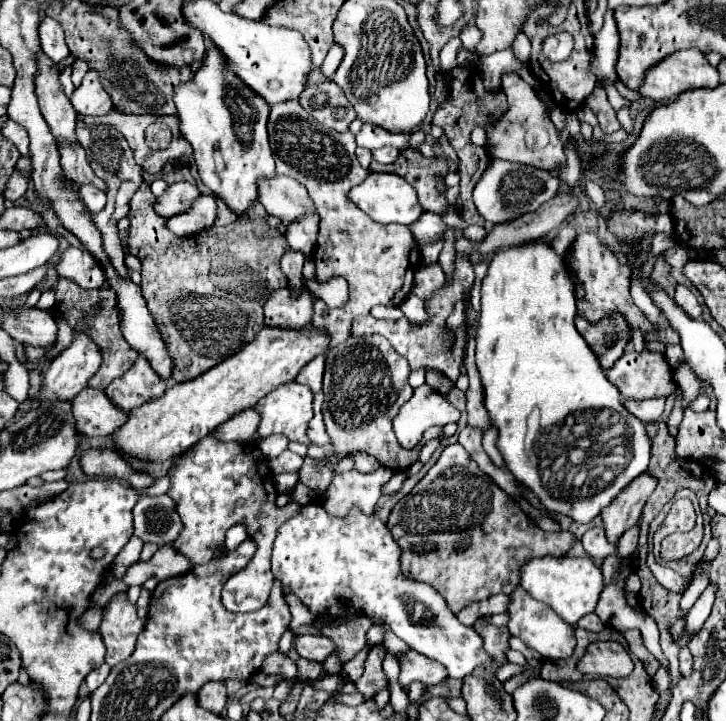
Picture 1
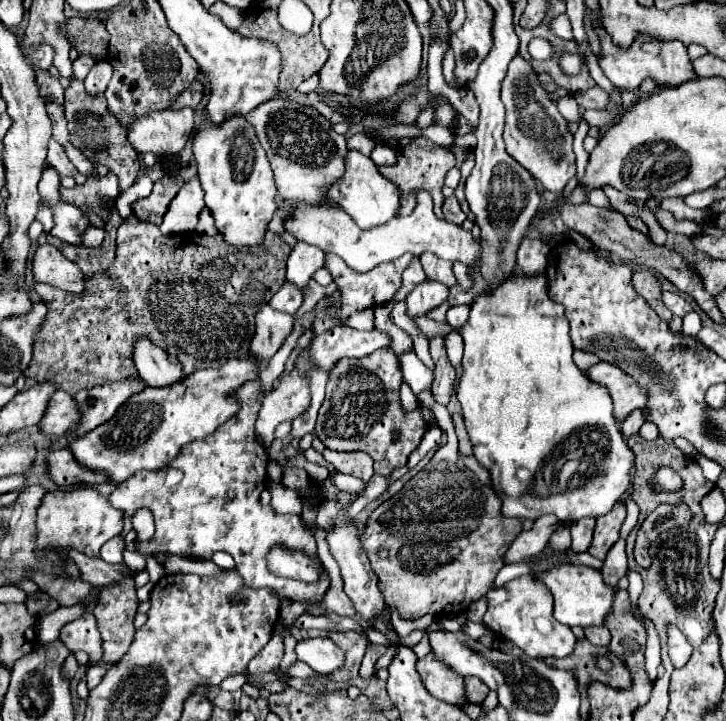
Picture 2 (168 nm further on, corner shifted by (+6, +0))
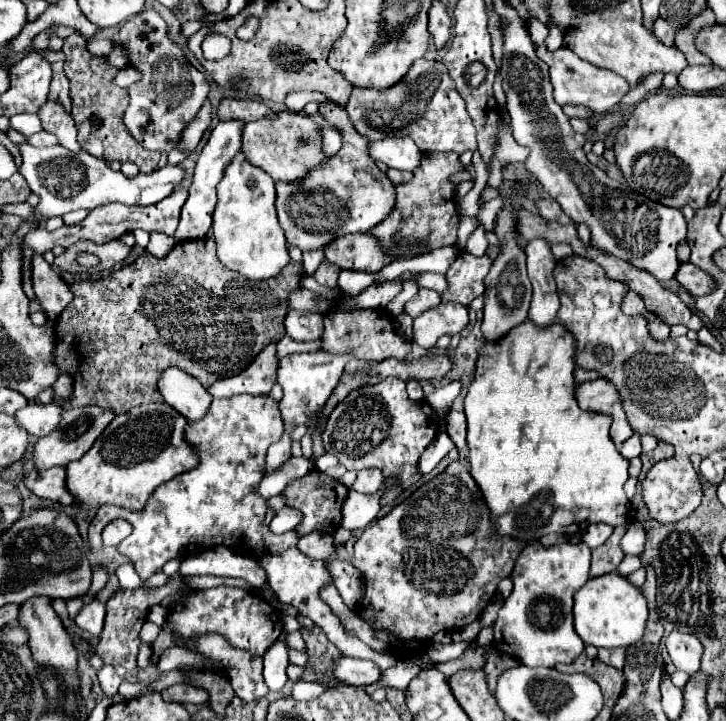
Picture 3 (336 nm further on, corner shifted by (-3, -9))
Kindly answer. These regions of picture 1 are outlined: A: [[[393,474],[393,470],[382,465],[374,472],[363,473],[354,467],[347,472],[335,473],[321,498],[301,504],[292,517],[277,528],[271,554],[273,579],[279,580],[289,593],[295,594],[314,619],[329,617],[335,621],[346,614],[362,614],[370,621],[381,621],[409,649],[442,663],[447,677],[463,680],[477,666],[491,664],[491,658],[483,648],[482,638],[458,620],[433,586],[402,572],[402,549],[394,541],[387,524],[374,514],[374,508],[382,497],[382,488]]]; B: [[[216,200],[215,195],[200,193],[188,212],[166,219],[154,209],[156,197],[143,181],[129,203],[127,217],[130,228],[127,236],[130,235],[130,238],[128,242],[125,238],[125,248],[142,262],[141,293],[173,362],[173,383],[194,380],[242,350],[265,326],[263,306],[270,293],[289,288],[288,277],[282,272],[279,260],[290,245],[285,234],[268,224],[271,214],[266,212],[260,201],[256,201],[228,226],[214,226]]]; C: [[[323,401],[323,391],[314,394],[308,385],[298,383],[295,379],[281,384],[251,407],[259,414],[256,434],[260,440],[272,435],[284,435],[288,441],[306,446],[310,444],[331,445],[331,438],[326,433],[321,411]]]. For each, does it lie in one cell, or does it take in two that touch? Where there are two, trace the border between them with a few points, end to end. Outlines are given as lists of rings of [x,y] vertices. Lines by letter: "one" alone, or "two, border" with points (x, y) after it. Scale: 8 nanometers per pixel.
A: two, border (321, 497), (323, 507), (337, 515), (342, 515), (353, 504), (366, 514), (373, 513)
B: two, border (167, 219), (165, 225), (175, 235), (179, 236), (196, 234), (211, 225), (213, 226)
C: two, border (314, 394), (312, 399), (312, 417), (306, 428), (306, 434), (311, 443)

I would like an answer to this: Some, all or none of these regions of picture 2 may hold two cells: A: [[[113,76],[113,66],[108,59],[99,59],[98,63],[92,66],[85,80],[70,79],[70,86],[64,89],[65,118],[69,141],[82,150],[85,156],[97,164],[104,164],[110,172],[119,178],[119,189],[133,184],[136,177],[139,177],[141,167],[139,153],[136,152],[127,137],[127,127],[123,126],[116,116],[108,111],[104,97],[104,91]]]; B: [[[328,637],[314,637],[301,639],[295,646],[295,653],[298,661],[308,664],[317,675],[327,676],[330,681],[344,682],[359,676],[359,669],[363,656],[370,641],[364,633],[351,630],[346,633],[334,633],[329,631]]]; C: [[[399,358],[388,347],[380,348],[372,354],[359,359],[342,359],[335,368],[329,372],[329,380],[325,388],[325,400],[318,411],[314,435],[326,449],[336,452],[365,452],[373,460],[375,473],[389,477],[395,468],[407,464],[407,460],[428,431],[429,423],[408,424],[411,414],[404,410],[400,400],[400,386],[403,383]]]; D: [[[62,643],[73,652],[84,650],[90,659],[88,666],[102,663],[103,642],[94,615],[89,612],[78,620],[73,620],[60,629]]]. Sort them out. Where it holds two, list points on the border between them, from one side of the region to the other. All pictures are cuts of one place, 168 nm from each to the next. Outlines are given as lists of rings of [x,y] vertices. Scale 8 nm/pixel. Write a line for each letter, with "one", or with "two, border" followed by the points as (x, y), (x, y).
A: two, border (83, 80), (84, 86), (89, 93), (92, 95), (101, 93), (103, 95)
B: two, border (328, 637), (343, 649), (345, 657), (343, 665), (327, 676)
C: one
D: one

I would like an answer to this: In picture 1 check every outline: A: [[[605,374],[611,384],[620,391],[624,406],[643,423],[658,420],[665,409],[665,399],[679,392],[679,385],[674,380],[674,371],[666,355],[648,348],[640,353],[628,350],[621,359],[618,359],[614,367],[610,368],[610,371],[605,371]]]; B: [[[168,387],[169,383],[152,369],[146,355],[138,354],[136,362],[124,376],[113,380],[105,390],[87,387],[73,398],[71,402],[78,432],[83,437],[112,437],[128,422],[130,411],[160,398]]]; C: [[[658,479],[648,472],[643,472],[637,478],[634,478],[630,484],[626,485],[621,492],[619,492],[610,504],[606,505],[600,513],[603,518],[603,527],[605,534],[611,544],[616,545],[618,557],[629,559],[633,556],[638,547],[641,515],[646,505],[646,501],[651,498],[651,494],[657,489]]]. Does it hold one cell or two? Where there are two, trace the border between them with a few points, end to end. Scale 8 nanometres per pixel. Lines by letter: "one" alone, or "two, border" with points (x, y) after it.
A: two, border (665, 398), (657, 396), (643, 399), (624, 398), (622, 400)
B: two, border (105, 390), (105, 393), (115, 403), (129, 413)
C: two, border (638, 522), (630, 527), (617, 540), (616, 544)

